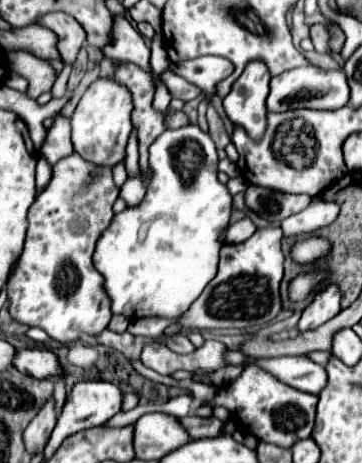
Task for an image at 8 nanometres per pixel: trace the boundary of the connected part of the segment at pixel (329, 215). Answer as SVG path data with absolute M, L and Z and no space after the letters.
M317 201L311 203L307 209L287 217L281 223L281 229L287 237L299 235L299 233L313 233L315 229L321 229L337 219L339 205L335 201Z

